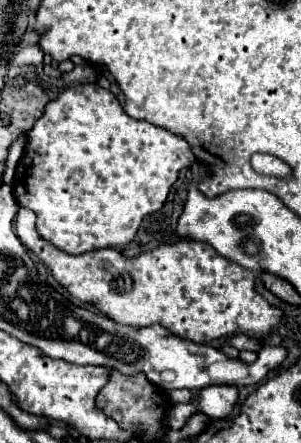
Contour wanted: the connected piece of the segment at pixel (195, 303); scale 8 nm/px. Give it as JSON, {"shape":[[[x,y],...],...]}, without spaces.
{"shape":[[[24,206],[16,214],[16,234],[22,244],[52,270],[58,284],[62,284],[74,298],[94,304],[104,316],[124,326],[144,328],[162,324],[168,332],[180,338],[196,344],[210,344],[226,334],[264,338],[284,316],[280,308],[272,306],[256,292],[256,278],[252,270],[226,260],[206,242],[188,238],[164,242],[152,252],[136,258],[126,258],[114,248],[74,256],[44,240],[36,230],[36,214]]]}

